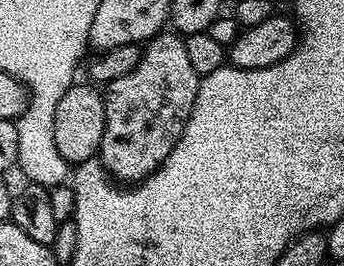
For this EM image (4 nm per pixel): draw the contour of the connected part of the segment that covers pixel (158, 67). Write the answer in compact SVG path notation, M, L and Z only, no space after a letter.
M165 29L144 44L139 65L131 73L107 84L103 91L106 128L99 158L118 184L136 185L167 161L191 117L201 80L187 57L184 38Z

